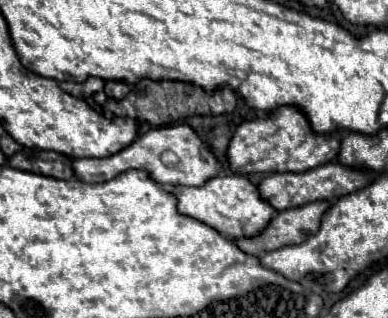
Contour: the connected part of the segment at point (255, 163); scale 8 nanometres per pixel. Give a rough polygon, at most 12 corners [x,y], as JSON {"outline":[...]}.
{"outline":[[294,106],[234,132],[234,174],[306,172],[336,160],[340,134]]}

